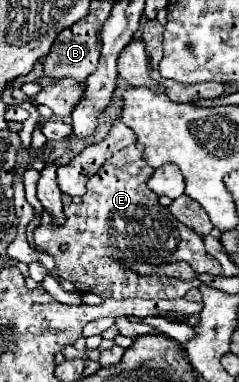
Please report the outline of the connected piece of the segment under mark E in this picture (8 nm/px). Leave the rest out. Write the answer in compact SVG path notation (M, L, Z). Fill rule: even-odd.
M132 143L120 153L112 155L102 169L88 179L86 185L86 195L82 197L82 203L68 205L64 207L66 223L62 227L54 225L40 225L34 231L34 243L36 249L42 253L48 253L56 261L58 275L72 281L80 293L92 291L100 297L112 297L112 299L126 299L126 297L140 297L140 299L178 299L184 297L188 289L200 287L200 281L176 281L176 279L166 279L166 277L140 277L138 273L126 269L122 261L140 261L140 263L172 263L172 261L186 261L192 265L196 273L210 273L210 275L220 275L220 263L210 257L204 249L204 241L200 235L196 235L192 229L182 225L168 207L160 205L158 195L152 193L146 185L148 177L152 177L154 167L144 161L144 149L140 143ZM60 243L66 243L68 249L60 251Z

